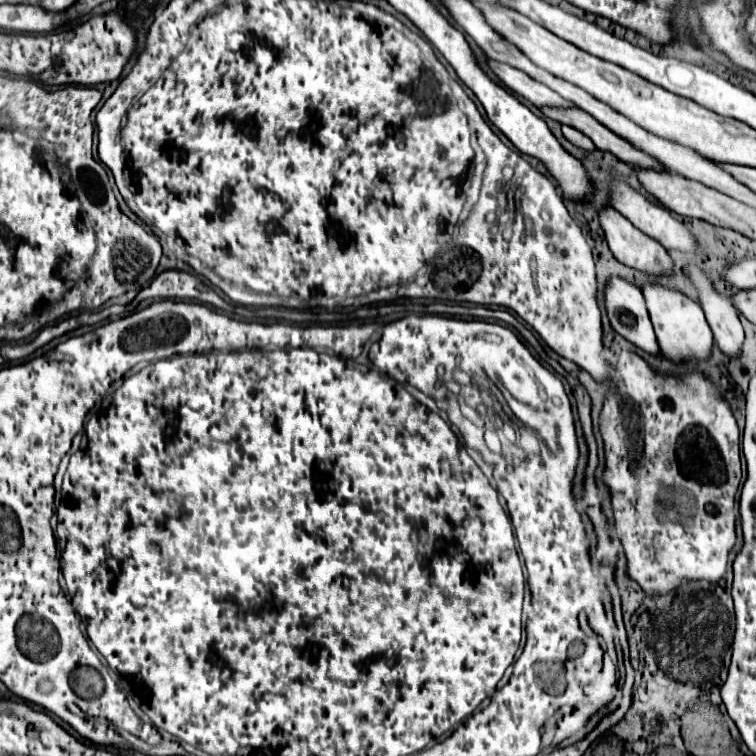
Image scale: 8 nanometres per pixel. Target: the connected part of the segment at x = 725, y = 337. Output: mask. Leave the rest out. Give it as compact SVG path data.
M696 265L688 267L688 275L700 293L700 305L714 333L714 343L724 355L738 359L744 343L744 329L736 309L730 305L730 299L726 295L720 295L714 289L708 275L700 271Z

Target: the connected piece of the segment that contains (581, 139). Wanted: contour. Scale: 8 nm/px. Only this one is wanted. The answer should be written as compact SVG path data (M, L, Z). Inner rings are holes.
M562 125L562 135L564 135L572 145L576 145L576 147L580 147L580 149L584 149L584 151L594 151L594 149L596 149L594 143L592 143L584 133L572 129L570 125Z

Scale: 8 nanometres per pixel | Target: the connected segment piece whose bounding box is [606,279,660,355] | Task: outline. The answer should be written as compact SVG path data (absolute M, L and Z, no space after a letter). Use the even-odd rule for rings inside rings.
M612 279L606 291L606 311L616 333L650 355L660 355L642 291L624 279Z

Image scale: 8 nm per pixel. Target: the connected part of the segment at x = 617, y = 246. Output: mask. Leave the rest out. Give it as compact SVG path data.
M608 207L608 209L600 211L600 223L602 223L602 229L606 233L606 241L610 245L610 251L614 253L614 257L620 263L624 263L632 269L644 271L648 275L658 275L658 277L674 275L674 263L672 263L668 251L658 241L654 241L652 237L648 237L640 229L636 229L628 219L624 219L624 215L620 215L618 211Z

